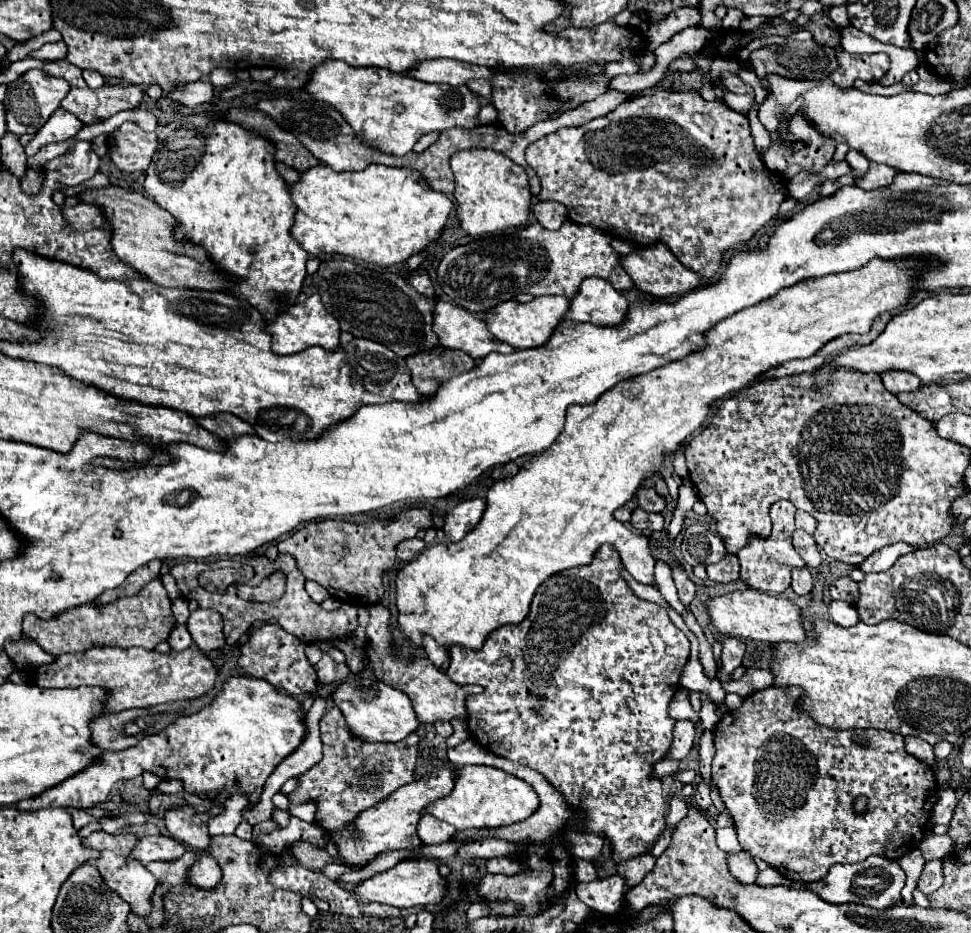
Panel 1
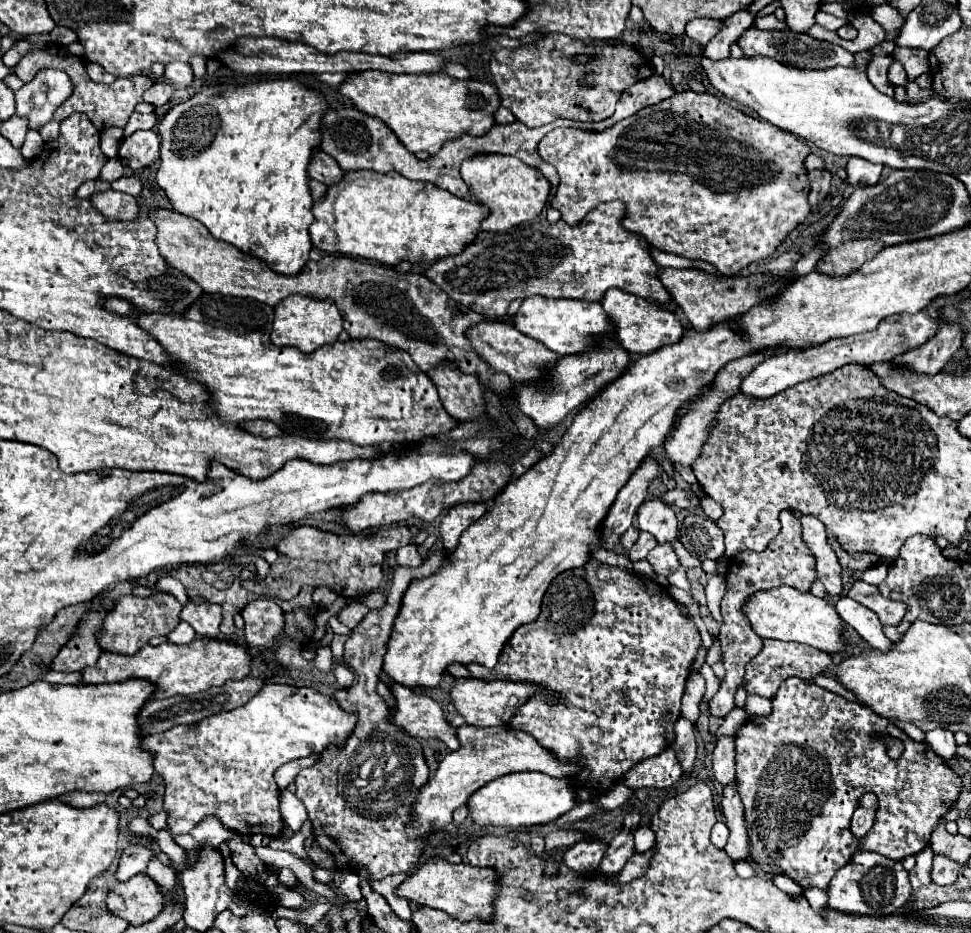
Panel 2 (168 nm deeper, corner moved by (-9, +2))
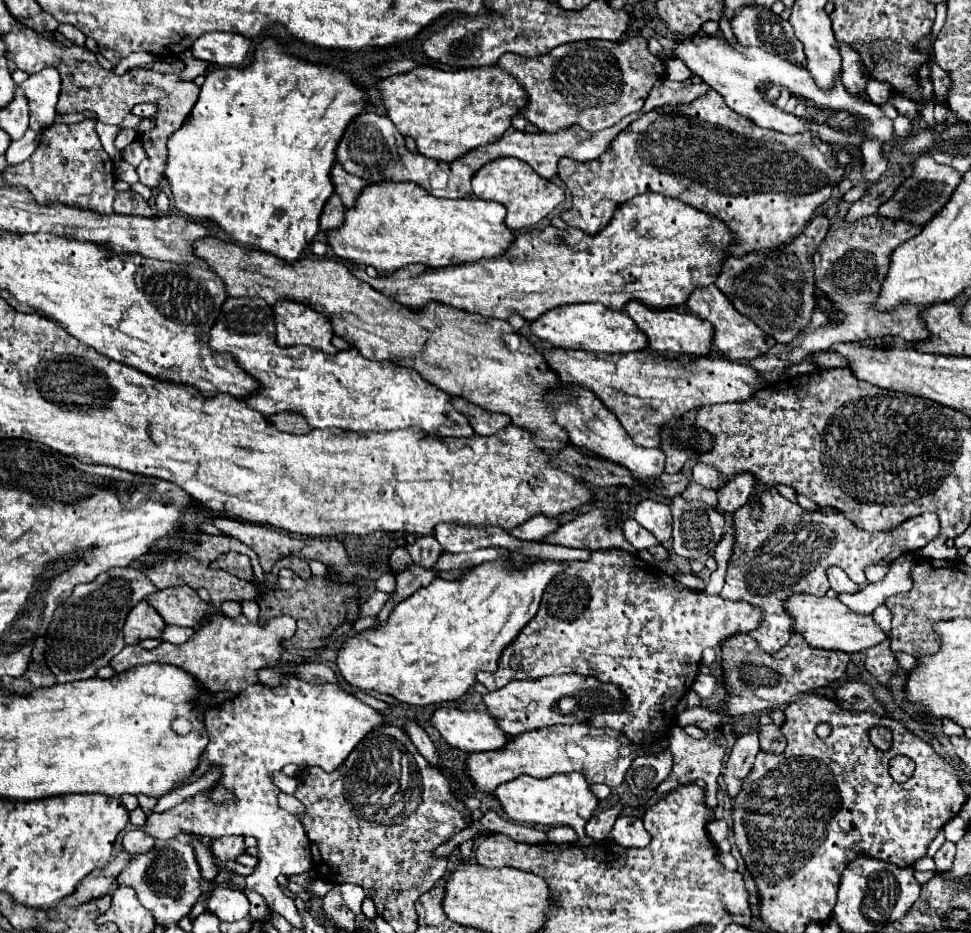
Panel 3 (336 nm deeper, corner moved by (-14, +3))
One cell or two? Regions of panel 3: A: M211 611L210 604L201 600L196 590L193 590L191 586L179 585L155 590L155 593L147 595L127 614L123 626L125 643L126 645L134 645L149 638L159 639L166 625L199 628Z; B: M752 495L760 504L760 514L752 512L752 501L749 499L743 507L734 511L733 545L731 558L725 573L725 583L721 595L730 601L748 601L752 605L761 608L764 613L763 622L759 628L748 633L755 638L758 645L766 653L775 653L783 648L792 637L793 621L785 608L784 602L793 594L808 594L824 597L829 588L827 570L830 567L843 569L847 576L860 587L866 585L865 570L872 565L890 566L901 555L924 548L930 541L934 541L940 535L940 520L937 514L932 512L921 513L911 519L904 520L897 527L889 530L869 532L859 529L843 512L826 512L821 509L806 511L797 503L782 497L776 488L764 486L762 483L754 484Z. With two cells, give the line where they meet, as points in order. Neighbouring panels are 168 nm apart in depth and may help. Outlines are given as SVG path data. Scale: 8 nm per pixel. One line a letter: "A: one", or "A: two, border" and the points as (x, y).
A: two, border (144, 600), (155, 609), (166, 624)
B: one

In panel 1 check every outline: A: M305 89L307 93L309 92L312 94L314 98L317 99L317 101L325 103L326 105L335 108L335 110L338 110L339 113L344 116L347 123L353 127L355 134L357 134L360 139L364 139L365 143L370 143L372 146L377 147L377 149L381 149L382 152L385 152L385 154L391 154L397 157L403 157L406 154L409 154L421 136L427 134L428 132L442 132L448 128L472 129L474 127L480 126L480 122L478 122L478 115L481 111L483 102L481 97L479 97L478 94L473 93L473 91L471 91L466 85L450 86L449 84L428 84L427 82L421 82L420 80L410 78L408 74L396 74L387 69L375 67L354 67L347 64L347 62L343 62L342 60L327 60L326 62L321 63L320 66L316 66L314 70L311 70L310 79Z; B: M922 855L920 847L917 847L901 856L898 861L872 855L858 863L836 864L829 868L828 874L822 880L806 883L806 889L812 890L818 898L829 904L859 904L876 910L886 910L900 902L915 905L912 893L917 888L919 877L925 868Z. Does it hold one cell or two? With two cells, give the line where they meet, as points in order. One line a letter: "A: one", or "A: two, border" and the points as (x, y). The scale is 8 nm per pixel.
A: one
B: two, border (897, 861), (905, 875), (905, 882), (900, 889), (902, 901)

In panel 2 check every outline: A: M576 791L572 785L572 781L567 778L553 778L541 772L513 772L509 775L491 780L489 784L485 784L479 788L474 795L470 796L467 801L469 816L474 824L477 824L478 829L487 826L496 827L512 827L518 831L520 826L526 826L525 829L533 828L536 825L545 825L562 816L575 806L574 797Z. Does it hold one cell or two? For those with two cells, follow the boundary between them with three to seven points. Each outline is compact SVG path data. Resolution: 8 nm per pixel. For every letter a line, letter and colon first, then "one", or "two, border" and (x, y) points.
A: one

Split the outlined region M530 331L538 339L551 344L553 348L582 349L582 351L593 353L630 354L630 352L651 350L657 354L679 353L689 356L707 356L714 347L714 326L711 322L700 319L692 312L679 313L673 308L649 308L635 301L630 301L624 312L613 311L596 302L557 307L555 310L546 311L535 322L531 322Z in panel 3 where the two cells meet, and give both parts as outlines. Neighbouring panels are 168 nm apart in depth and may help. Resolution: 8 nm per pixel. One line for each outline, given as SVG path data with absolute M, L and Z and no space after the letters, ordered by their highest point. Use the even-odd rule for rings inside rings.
M630 301L624 313L629 315L638 329L648 337L648 350L657 354L679 353L689 356L707 356L714 347L714 326L692 312L679 313L673 308L649 308L643 306L643 303Z
M596 302L571 304L546 311L535 322L530 323L530 331L538 339L551 344L553 348L582 349L593 353L612 354L630 354L630 352L648 350L648 337L638 329L629 315L613 311Z

